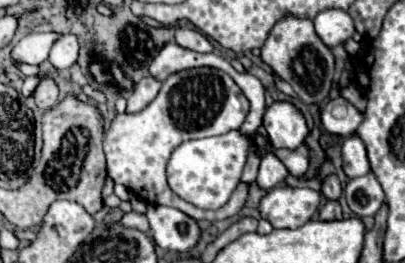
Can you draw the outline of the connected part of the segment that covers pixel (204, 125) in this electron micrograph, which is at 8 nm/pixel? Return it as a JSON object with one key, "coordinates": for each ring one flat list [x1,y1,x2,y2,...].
{"coordinates":[[190,68,168,76,158,92,158,96,136,114,118,114,112,120,112,128,108,128,104,136,104,154,106,154,106,170,108,176,126,186,132,194,140,196,148,204,164,204,172,206,194,220,224,220,234,216,248,196,248,184,238,184,236,194,232,194,232,202,220,210,202,210,178,194,174,194,166,182,166,162,172,150,194,138,218,136,226,134,232,128,240,128,248,114,248,98,244,98,242,90,236,82,222,70,216,68]]}

